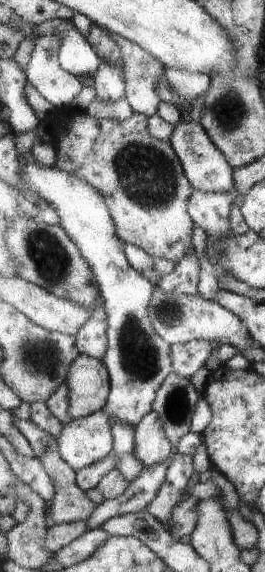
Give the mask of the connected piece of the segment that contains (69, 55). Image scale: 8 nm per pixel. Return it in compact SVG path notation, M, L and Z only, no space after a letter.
M58 17L57 20L47 20L41 24L33 24L29 21L29 24L21 24L21 26L25 26L19 28L25 34L25 38L59 34L60 58L72 75L84 79L86 75L93 75L99 70L100 56L69 18Z

